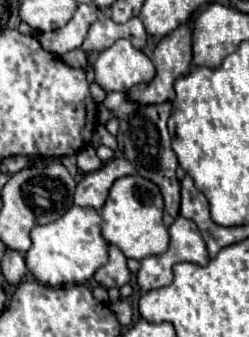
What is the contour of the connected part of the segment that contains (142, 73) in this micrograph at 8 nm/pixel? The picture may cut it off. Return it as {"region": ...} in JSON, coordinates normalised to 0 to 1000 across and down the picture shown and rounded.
{"region":[[[482,116],[466,122],[442,145],[410,151],[378,187],[378,211],[386,211],[386,246],[426,270],[514,270],[530,252],[554,246],[594,246],[618,228],[618,193],[602,181],[594,163],[578,163],[562,145],[530,139],[530,128],[514,116]]]}

